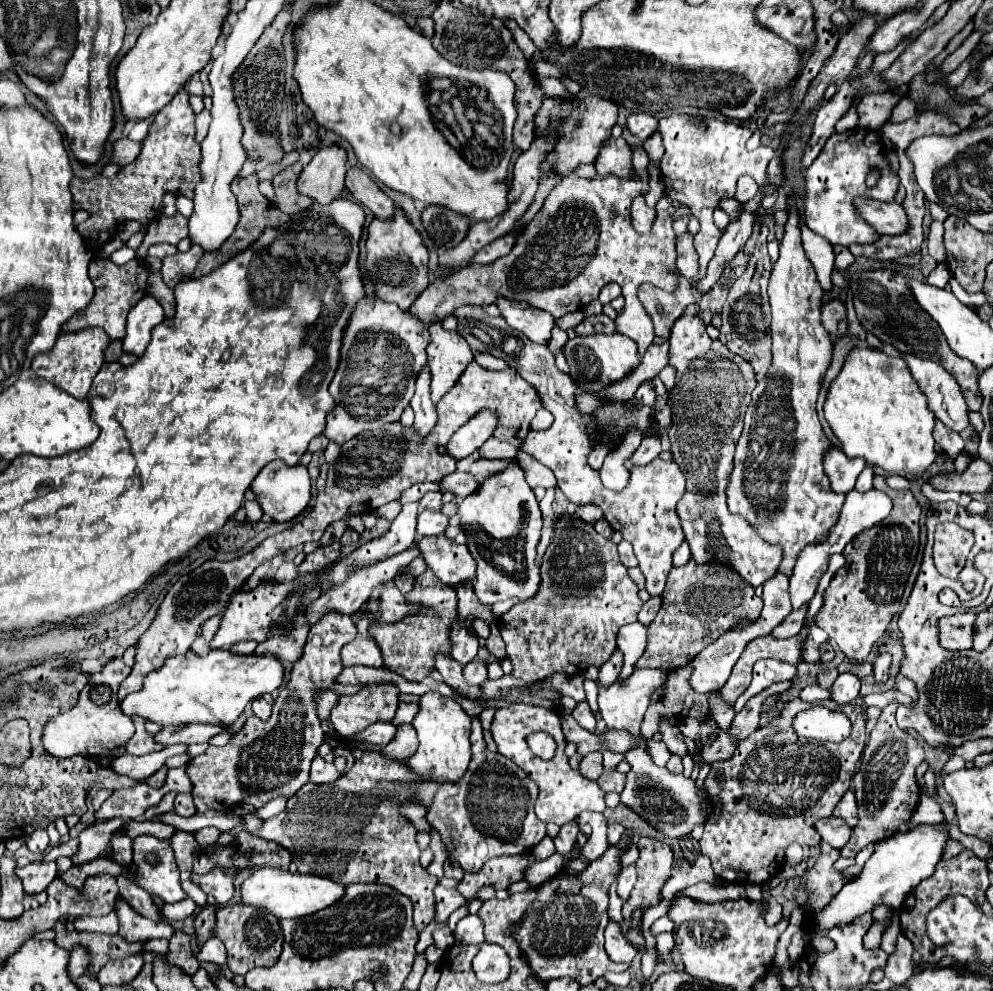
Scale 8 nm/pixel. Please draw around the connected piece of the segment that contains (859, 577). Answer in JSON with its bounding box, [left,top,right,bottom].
[818,475,920,663]

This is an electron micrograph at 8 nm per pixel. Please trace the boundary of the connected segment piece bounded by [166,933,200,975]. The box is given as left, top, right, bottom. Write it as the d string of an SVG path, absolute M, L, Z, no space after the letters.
M174 933L170 939L170 953L166 955L166 959L174 965L178 965L180 969L184 969L188 975L194 975L198 965L198 959L194 957L192 949L190 949L190 937L186 933Z

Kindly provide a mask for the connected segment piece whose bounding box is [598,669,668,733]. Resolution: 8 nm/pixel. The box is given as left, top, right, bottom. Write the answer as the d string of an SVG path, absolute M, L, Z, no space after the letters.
M636 669L630 677L628 683L612 683L612 687L598 691L598 703L600 703L600 713L602 719L606 721L606 727L614 727L614 729L626 729L632 733L632 727L640 727L640 721L650 705L650 695L662 687L666 683L666 675L668 671L662 669Z

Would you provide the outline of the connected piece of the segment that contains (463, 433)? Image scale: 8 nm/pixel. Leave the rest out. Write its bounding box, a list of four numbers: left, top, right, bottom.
[448,409,498,459]

